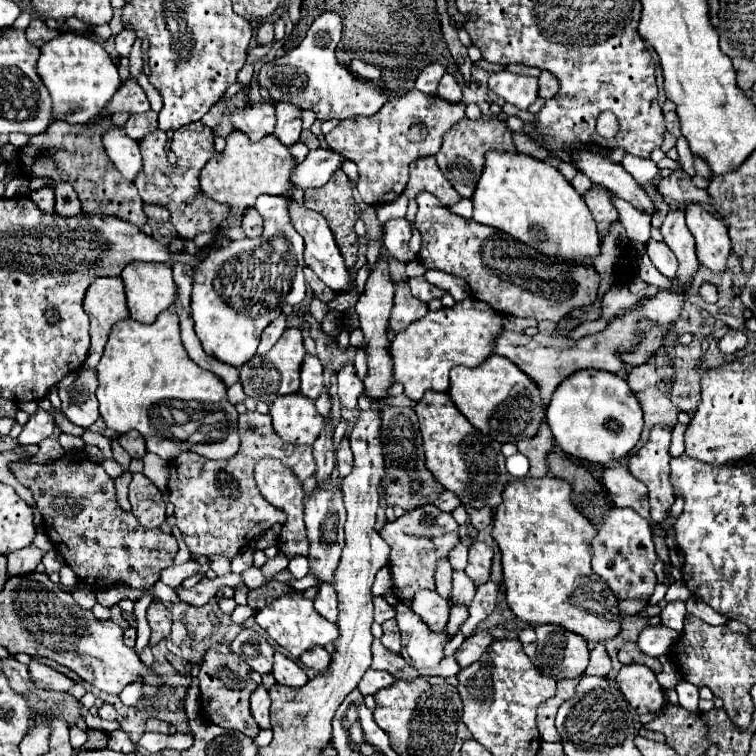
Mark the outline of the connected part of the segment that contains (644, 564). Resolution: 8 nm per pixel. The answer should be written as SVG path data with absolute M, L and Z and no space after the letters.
M614 508L608 518L604 518L596 538L592 540L592 568L606 580L618 600L652 596L656 586L656 558L650 524L632 508Z

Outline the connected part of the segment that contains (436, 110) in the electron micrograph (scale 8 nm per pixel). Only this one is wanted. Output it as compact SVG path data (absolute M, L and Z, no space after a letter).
M412 88L400 98L388 100L378 114L370 118L348 118L326 134L328 148L340 152L358 166L356 188L366 204L386 204L396 200L408 182L408 166L416 158L434 156L440 150L442 136L464 118L464 102L446 102L440 96L428 96Z

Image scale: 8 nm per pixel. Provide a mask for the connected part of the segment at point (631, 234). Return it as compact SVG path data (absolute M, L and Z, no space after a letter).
M618 196L614 198L614 202L616 202L616 210L620 212L620 222L624 224L628 238L636 240L640 244L646 244L650 240L650 230L652 230L650 214L640 212L630 202L626 202L626 200L618 198Z

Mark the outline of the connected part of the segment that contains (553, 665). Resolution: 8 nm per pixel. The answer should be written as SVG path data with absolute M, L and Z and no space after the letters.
M554 624L536 626L538 648L534 668L548 678L578 678L588 666L588 642Z

